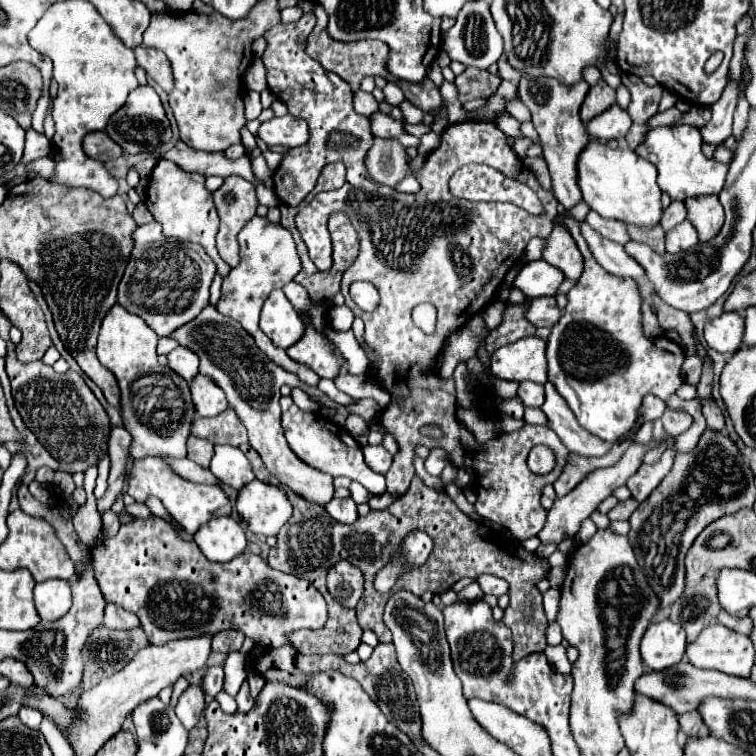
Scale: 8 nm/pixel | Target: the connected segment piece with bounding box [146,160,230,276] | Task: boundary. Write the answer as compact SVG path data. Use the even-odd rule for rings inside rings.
M158 160L156 168L150 176L146 206L152 212L154 220L162 224L164 236L178 238L178 240L188 240L188 242L196 242L196 244L204 246L206 254L216 264L218 274L224 276L224 274L228 274L230 266L218 256L218 250L216 250L216 240L214 238L216 238L220 222L218 222L218 214L216 214L216 208L214 208L214 202L212 202L212 194L206 190L204 180L206 178L202 174L184 172L174 162Z

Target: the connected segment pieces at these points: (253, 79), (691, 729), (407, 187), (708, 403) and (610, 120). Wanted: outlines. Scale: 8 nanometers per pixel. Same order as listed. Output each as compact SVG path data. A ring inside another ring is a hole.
M256 58L254 62L252 62L252 66L246 70L246 74L244 74L244 84L246 84L246 88L250 88L250 90L254 90L254 92L262 92L262 90L266 90L266 68L264 68L264 64Z
M696 712L678 716L678 724L680 724L680 730L688 738L704 738L704 734L708 734L708 728L704 726L704 722L700 722L700 714L696 714Z
M408 174L408 178L404 178L404 182L400 186L396 186L396 190L406 192L406 194L416 194L420 190L420 184L412 174Z
M708 396L708 398L702 400L702 414L706 418L708 428L712 428L712 430L722 430L724 428L724 414L716 406L716 402L714 402L712 396Z
M614 104L610 110L604 110L604 114L592 118L586 128L590 134L596 134L596 138L600 140L612 140L612 138L624 140L630 126L632 126L632 120L628 112L622 110L618 104Z

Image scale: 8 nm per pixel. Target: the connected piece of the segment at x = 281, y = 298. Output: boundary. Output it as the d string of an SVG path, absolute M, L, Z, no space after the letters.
M274 290L264 302L260 314L260 328L268 338L272 338L276 346L284 350L298 342L304 334L304 322L300 320L300 314L288 302L282 290Z

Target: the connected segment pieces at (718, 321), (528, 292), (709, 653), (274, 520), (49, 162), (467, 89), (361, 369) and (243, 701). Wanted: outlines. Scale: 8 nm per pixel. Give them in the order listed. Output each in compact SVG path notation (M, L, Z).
M722 312L718 318L710 320L704 326L706 344L712 350L724 354L726 358L740 348L742 334L744 334L744 318L738 312Z
M534 260L522 266L512 286L524 292L526 298L538 298L538 296L546 296L540 292L556 292L562 282L564 282L564 274L558 268L550 266L544 260Z
M722 624L702 630L700 636L688 644L686 656L692 666L718 670L738 678L748 678L754 666L752 640Z
M254 480L238 492L236 510L250 532L276 536L292 516L292 504L278 486Z
M38 158L38 160L34 160L32 164L28 164L28 172L30 170L36 170L40 176L44 176L46 180L52 176L52 170L54 170L54 160L52 158Z
M466 68L460 76L456 76L456 86L460 92L460 102L468 102L472 98L484 98L494 94L500 86L500 76L492 76L480 68Z
M352 330L336 332L332 340L340 346L340 352L344 354L344 358L348 362L348 372L350 374L366 374L366 370L368 370L368 356L360 348L360 344L356 342L354 332Z
M244 684L236 694L236 704L238 704L238 712L248 712L254 706L254 700L250 698L250 692L248 692L248 684Z

